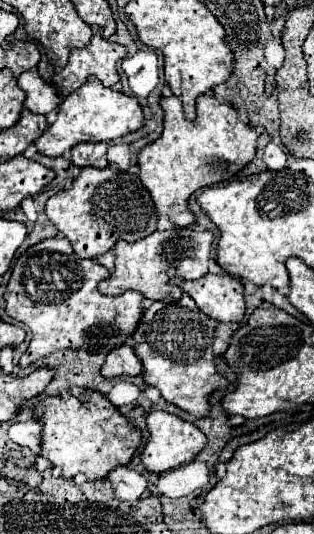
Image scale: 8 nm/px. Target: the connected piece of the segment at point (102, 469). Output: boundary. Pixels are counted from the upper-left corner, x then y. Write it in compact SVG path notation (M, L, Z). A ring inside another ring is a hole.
M88 391L88 403L80 403L76 397L46 397L36 407L40 425L42 425L42 457L46 457L54 467L62 469L64 479L72 479L76 475L86 475L86 479L104 479L112 469L120 465L128 465L140 447L142 435L134 429L134 423L118 413L118 409L98 391Z

